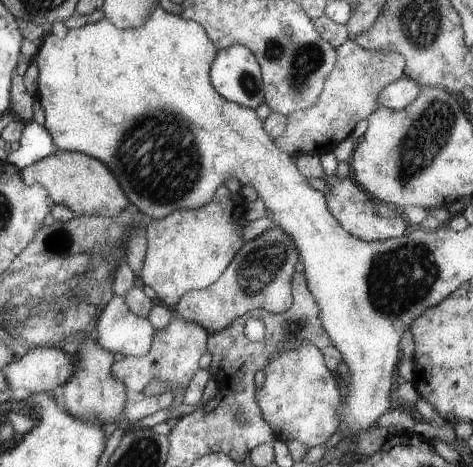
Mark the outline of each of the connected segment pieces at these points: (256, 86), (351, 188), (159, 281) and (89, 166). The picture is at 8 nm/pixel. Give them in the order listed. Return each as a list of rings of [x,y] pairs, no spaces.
[[[233,44],[225,50],[217,50],[217,58],[211,64],[209,78],[213,88],[229,102],[239,104],[249,110],[257,110],[265,102],[265,90],[263,90],[263,78],[261,78],[261,66],[255,58],[255,54],[239,44]]]
[[[297,156],[295,158],[295,164],[299,168],[299,172],[309,180],[309,178],[323,178],[325,184],[329,186],[329,194],[325,196],[327,198],[327,208],[329,212],[337,218],[337,222],[343,226],[343,230],[347,230],[351,236],[363,240],[363,242],[383,242],[383,240],[393,240],[393,238],[401,238],[403,232],[405,232],[405,222],[401,220],[401,214],[395,216],[395,218],[381,218],[377,216],[373,210],[371,210],[371,200],[369,200],[369,194],[361,192],[357,188],[357,182],[351,182],[351,180],[343,180],[343,178],[337,178],[337,176],[327,176],[321,168],[321,160],[319,156]]]
[[[219,186],[211,198],[209,204],[205,204],[199,210],[175,210],[167,218],[161,220],[145,220],[145,236],[147,236],[147,252],[143,260],[143,270],[141,270],[141,282],[143,286],[149,286],[155,290],[159,304],[165,308],[175,308],[183,294],[189,294],[193,290],[207,290],[213,282],[221,278],[221,274],[227,270],[227,266],[235,260],[237,252],[243,248],[243,228],[237,218],[243,214],[235,214],[237,210],[237,198],[231,196],[231,192],[225,186]]]
[[[55,152],[47,158],[41,158],[23,170],[19,170],[23,182],[39,184],[43,186],[57,206],[67,206],[75,218],[77,216],[117,216],[125,210],[129,204],[125,192],[119,186],[119,180],[113,176],[113,170],[109,170],[101,160],[95,160],[87,154],[77,152]]]

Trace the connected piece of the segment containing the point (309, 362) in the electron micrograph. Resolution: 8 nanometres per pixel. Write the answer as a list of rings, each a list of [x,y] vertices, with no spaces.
[[[301,344],[299,348],[283,350],[269,358],[263,374],[263,388],[255,392],[255,398],[277,440],[297,440],[307,450],[325,444],[327,438],[337,430],[341,398],[337,392],[337,382],[325,364],[323,352],[313,344]]]

